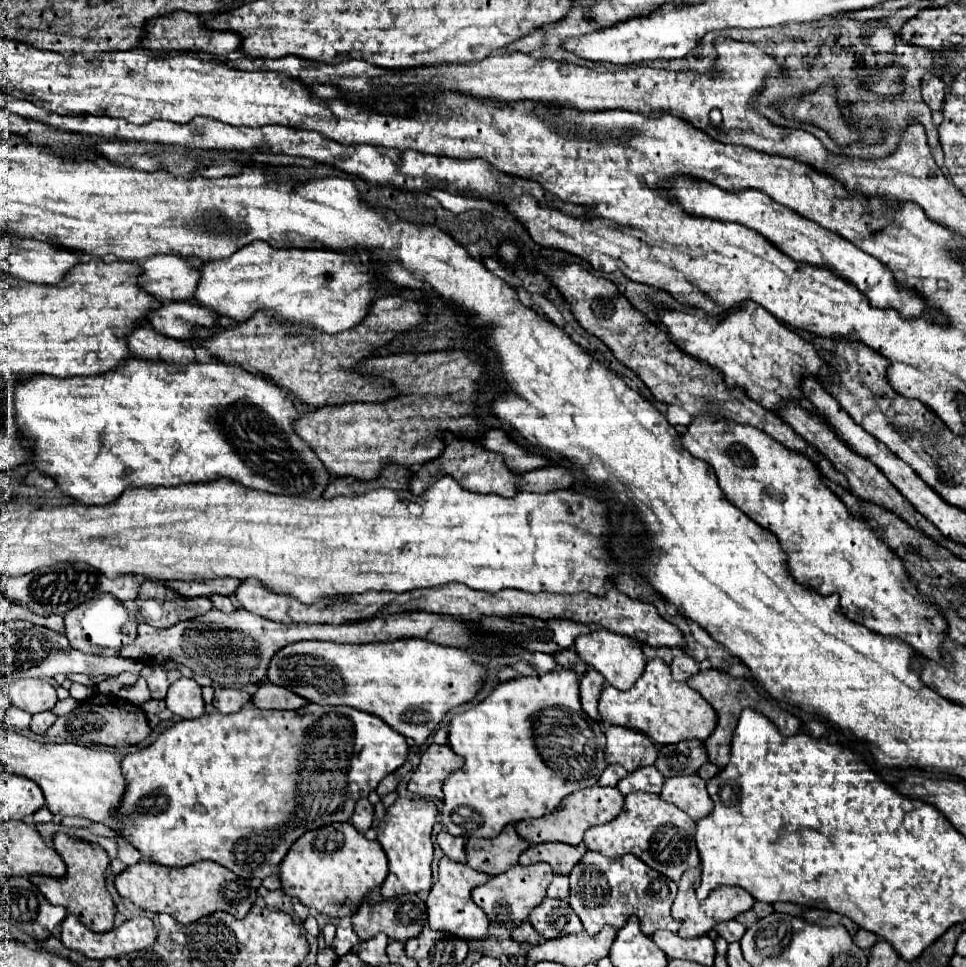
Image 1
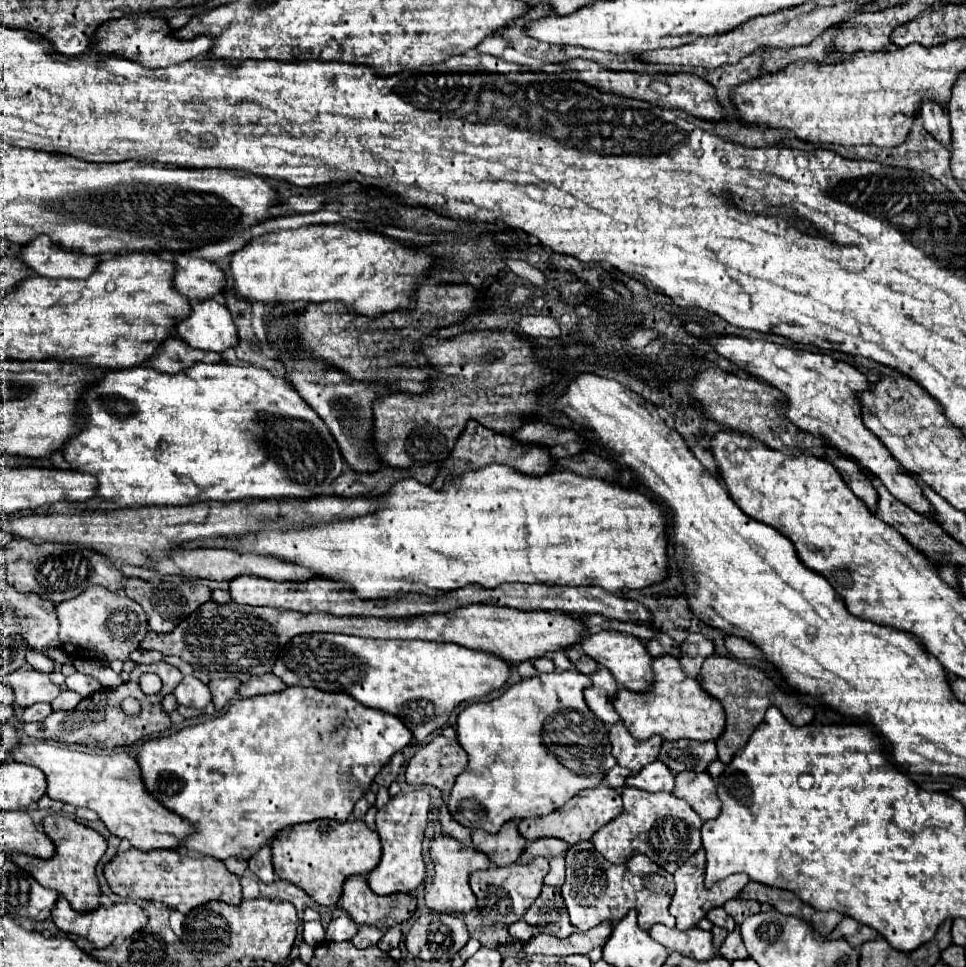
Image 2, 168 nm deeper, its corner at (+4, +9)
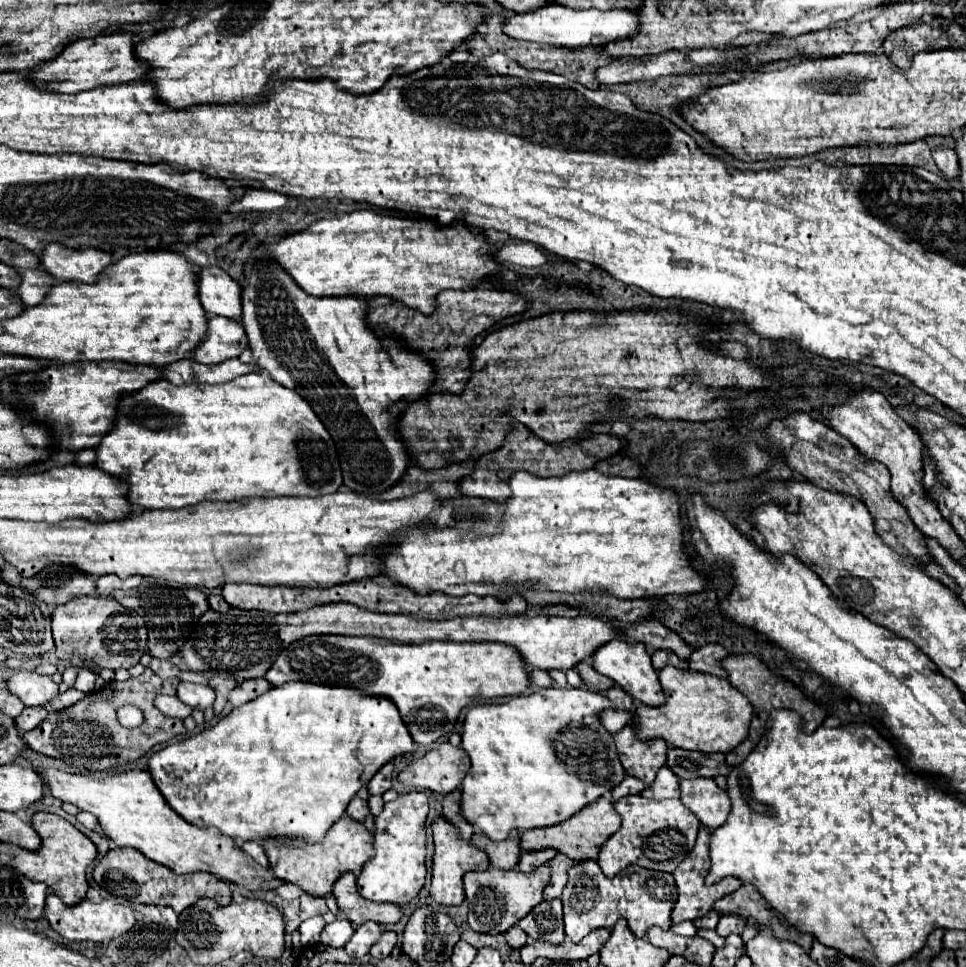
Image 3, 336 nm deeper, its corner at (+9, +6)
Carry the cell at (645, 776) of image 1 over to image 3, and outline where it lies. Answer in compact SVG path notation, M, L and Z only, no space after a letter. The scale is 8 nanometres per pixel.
M662 768L658 770L658 778L654 780L652 786L648 786L642 796L652 798L652 800L664 800L664 798L680 798L680 778L670 770Z

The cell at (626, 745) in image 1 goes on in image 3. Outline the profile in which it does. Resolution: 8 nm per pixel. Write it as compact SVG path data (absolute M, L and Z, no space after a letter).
M626 726L626 730L620 730L616 736L616 748L620 754L620 762L624 770L640 778L646 784L652 784L656 778L656 772L666 764L666 752L668 744L664 740L654 742L642 742L632 726Z

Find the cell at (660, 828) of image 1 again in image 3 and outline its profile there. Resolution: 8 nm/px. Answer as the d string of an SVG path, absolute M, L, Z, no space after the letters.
M626 796L616 800L614 808L622 816L622 826L602 846L598 858L598 864L608 878L614 878L620 870L624 870L630 864L648 870L674 872L676 866L694 848L700 822L680 800L654 802L644 796Z

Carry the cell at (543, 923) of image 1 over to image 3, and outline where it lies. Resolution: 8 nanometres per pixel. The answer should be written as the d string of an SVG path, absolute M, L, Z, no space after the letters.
M542 900L538 906L530 910L528 916L520 920L518 926L534 940L562 944L566 938L564 924L562 924L562 902L560 900L554 900L554 902Z

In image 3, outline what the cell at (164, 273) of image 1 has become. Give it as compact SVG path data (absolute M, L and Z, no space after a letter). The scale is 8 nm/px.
M202 268L198 276L200 300L208 316L226 316L238 320L242 316L240 284L232 280L222 268Z

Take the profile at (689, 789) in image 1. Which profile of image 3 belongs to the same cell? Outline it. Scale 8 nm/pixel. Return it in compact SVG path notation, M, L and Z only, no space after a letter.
M694 778L694 780L682 780L682 804L690 808L700 824L708 826L710 830L722 826L730 814L732 802L728 794L718 788L718 784L710 778Z

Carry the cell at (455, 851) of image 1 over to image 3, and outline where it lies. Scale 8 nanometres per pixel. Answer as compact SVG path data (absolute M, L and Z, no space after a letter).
M454 790L454 792L446 794L444 796L444 810L442 810L442 814L460 830L462 838L470 840L470 836L474 834L474 828L462 816L462 812L460 812L460 800L462 800L462 792L460 790Z

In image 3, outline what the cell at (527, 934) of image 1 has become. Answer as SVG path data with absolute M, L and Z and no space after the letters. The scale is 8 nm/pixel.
M512 926L504 936L512 948L522 948L528 942L528 936L526 936L526 932L520 930L520 926Z

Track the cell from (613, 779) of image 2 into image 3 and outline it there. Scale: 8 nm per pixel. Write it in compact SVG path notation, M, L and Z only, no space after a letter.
M626 776L624 782L620 782L620 786L612 790L612 798L614 798L614 800L620 800L620 798L624 798L624 796L628 796L628 794L640 794L640 792L644 790L644 786L646 786L646 784L644 784L642 780L638 780L638 778L634 778L634 776Z

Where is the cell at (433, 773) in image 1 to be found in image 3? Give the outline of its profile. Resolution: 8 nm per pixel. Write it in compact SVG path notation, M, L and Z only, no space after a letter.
M444 742L436 750L408 764L398 774L398 780L404 786L448 794L460 786L468 770L470 770L470 758L464 752L464 748Z

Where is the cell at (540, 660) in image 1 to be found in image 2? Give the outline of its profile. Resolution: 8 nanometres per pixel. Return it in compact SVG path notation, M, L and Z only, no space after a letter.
M553 651L553 653L549 653L547 657L555 663L557 671L563 671L563 669L571 669L571 667L573 667L573 665L571 665L571 661L567 659L565 651Z

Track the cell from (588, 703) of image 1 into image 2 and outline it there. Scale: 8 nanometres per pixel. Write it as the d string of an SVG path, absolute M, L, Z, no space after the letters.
M599 667L593 675L591 675L591 685L585 689L585 701L587 707L603 721L603 723L617 723L619 715L613 709L611 699L617 695L617 681L613 679L613 675L605 669Z

